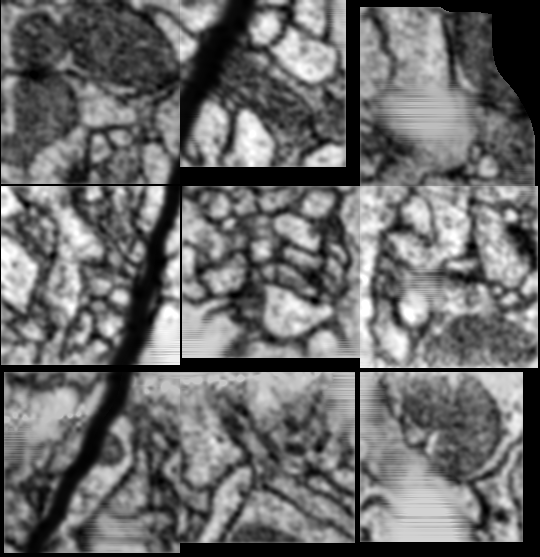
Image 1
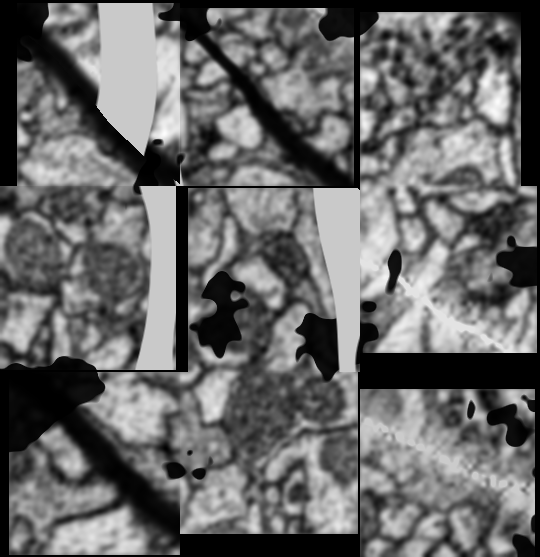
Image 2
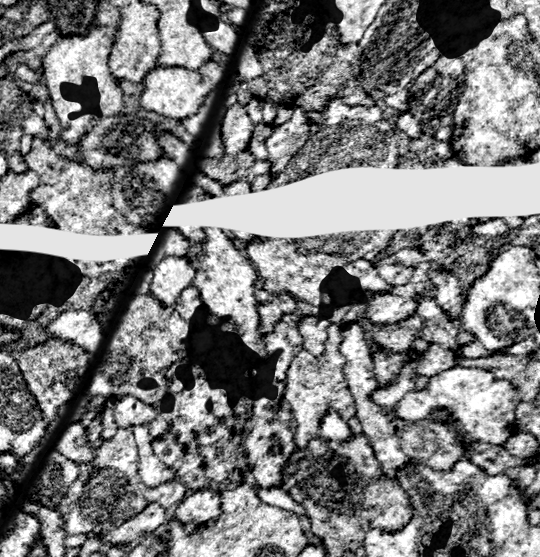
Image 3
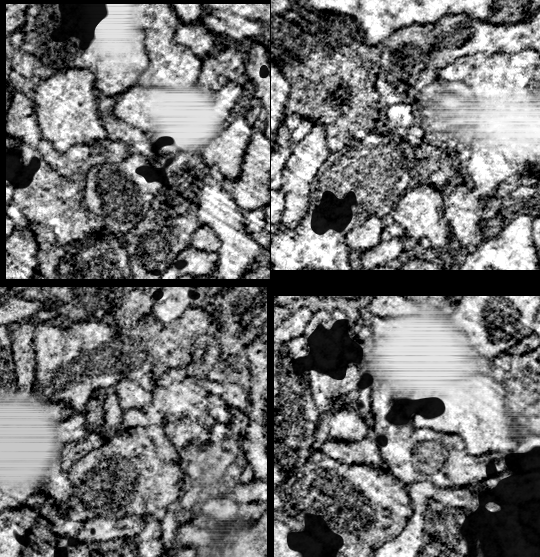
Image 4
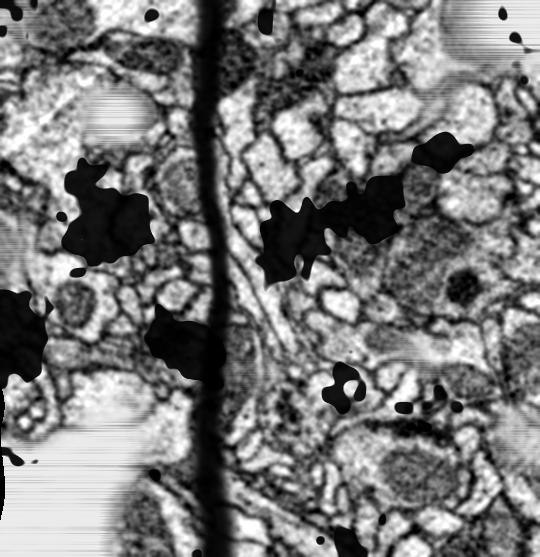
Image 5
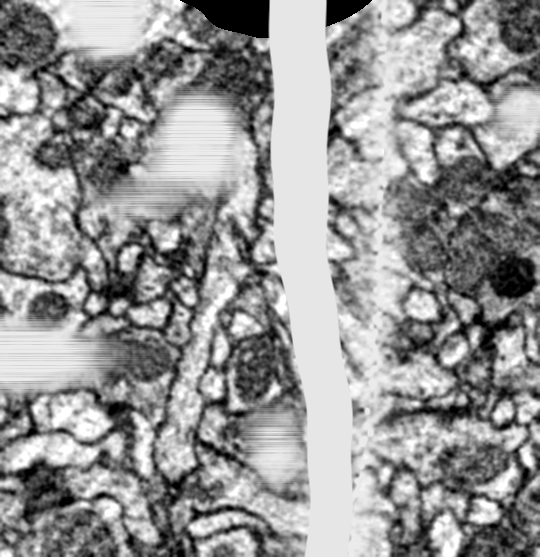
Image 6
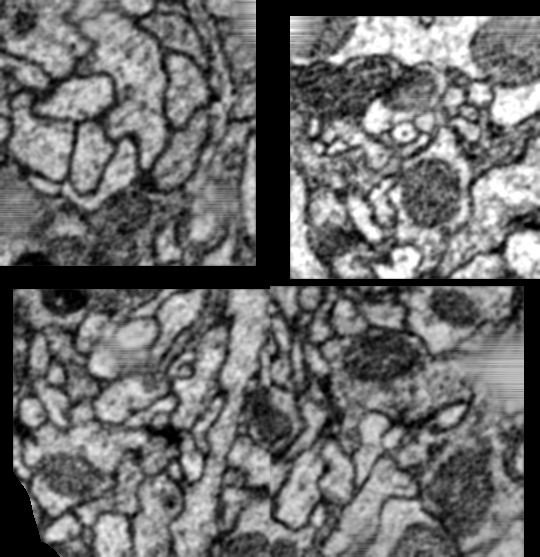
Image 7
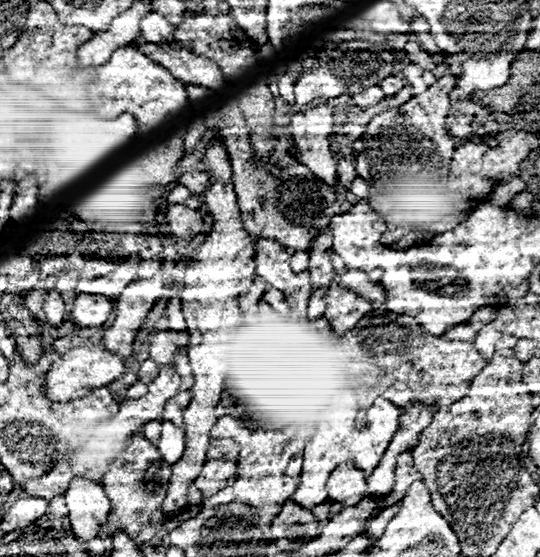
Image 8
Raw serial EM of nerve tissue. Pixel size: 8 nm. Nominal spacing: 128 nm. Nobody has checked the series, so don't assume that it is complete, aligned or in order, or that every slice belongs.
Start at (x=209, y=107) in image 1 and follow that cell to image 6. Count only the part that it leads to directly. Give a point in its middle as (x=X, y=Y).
(x=347, y=180)

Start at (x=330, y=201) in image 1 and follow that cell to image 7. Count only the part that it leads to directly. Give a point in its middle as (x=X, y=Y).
(x=177, y=312)

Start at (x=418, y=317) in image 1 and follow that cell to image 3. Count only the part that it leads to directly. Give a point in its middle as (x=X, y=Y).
(x=80, y=327)

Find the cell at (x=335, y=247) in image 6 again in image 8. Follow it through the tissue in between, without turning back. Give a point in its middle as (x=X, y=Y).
(x=183, y=223)

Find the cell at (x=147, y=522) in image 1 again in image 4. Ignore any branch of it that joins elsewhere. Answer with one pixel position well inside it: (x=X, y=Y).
(x=351, y=509)

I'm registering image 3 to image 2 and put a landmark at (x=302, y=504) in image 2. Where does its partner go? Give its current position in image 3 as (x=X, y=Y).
(x=452, y=108)

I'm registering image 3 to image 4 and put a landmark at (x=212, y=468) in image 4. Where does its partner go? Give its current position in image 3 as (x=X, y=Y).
(x=203, y=469)

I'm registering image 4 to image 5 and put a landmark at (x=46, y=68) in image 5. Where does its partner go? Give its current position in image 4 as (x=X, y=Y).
(x=514, y=59)

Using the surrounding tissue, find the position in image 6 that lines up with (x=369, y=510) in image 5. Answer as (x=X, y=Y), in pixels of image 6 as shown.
(x=407, y=501)

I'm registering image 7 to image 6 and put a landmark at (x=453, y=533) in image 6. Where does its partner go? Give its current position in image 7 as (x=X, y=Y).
(x=113, y=552)

